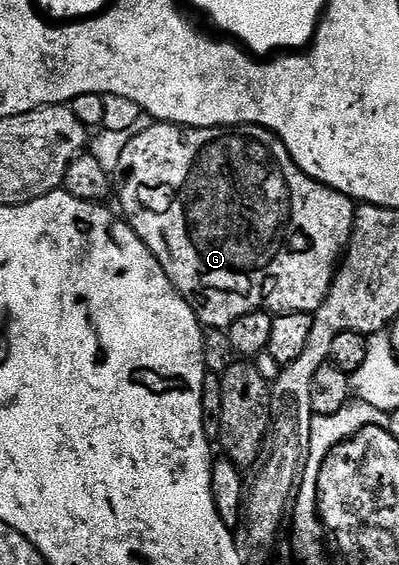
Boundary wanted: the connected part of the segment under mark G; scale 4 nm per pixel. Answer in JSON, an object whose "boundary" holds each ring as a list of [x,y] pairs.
{"boundary":[[[162,122],[148,123],[148,128],[144,127],[142,130],[136,131],[131,137],[129,146],[125,146],[125,154],[121,154],[121,162],[119,163],[119,170],[117,173],[117,196],[119,192],[119,204],[123,207],[122,215],[125,217],[131,229],[139,235],[145,242],[145,246],[149,246],[149,250],[157,258],[157,262],[161,262],[161,266],[165,270],[165,274],[169,278],[169,282],[173,282],[173,286],[185,298],[185,302],[189,302],[189,306],[195,312],[195,317],[199,319],[200,324],[204,329],[221,328],[228,329],[233,322],[237,322],[237,318],[241,318],[241,314],[249,314],[250,312],[269,312],[278,314],[281,312],[309,312],[315,311],[322,306],[325,298],[331,289],[331,281],[335,279],[337,265],[340,263],[341,257],[347,250],[347,243],[351,240],[351,231],[353,230],[353,222],[355,221],[355,210],[357,207],[356,201],[352,200],[350,196],[341,194],[337,190],[333,190],[329,186],[325,186],[321,182],[317,182],[313,178],[309,178],[309,174],[305,174],[293,162],[293,158],[289,154],[289,150],[282,142],[279,141],[275,133],[268,130],[268,128],[259,128],[256,124],[241,124],[234,128],[189,128],[181,124],[164,124]]]}

